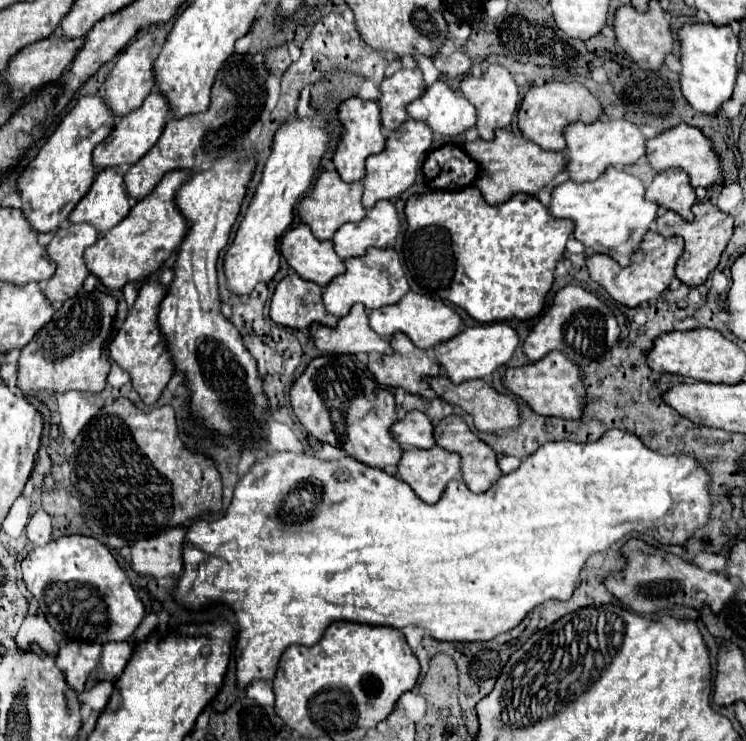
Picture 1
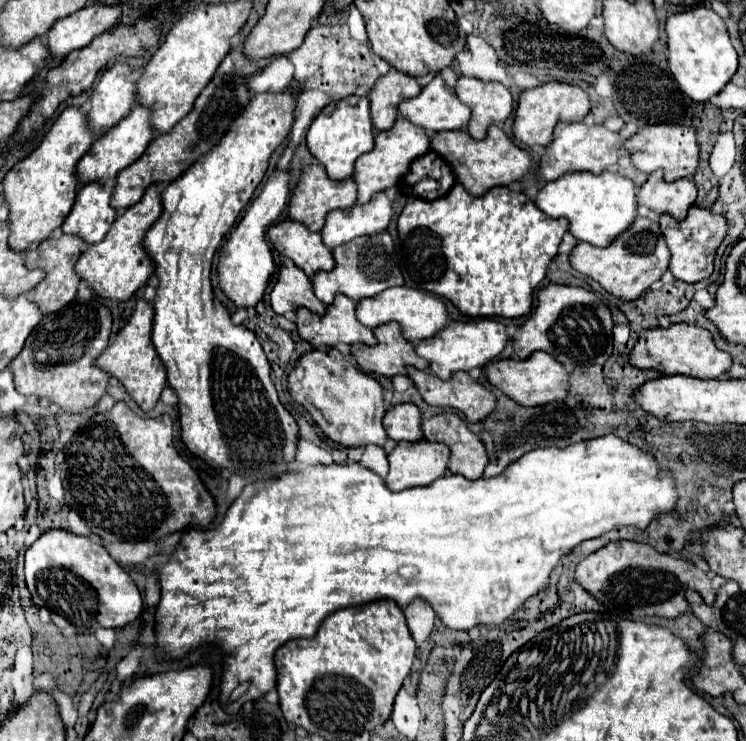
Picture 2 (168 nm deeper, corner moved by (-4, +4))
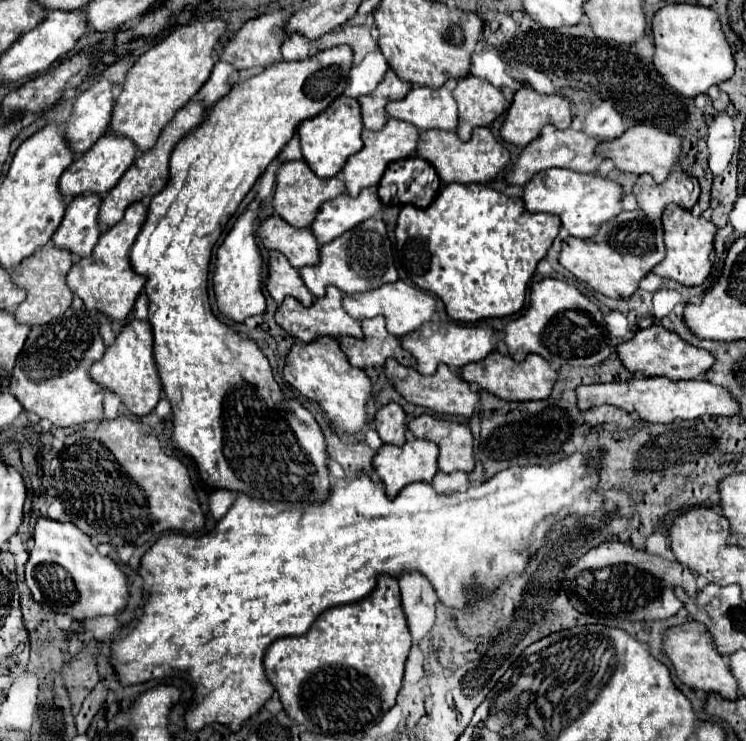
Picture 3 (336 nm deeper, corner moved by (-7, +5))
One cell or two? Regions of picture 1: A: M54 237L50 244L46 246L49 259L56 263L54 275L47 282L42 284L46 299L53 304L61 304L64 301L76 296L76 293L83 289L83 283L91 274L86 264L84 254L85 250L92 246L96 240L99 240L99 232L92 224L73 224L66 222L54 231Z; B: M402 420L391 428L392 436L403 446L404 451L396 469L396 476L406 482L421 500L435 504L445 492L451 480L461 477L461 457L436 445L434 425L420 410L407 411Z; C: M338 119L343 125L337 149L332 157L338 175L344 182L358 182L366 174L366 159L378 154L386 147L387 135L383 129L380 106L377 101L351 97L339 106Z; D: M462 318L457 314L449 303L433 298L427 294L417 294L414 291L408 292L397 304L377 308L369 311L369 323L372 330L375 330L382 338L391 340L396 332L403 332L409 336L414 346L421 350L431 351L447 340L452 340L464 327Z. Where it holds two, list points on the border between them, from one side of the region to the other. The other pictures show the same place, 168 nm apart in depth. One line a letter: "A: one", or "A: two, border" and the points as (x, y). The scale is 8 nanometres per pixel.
A: one
B: two, border (435, 445), (428, 449), (404, 448)
C: one
D: one

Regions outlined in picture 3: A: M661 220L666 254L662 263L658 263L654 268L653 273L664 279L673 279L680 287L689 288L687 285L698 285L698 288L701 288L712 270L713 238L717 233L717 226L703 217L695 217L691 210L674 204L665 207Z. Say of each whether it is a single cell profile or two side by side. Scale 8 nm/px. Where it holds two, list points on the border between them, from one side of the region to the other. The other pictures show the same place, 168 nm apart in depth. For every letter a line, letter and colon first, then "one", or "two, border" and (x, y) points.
A: one

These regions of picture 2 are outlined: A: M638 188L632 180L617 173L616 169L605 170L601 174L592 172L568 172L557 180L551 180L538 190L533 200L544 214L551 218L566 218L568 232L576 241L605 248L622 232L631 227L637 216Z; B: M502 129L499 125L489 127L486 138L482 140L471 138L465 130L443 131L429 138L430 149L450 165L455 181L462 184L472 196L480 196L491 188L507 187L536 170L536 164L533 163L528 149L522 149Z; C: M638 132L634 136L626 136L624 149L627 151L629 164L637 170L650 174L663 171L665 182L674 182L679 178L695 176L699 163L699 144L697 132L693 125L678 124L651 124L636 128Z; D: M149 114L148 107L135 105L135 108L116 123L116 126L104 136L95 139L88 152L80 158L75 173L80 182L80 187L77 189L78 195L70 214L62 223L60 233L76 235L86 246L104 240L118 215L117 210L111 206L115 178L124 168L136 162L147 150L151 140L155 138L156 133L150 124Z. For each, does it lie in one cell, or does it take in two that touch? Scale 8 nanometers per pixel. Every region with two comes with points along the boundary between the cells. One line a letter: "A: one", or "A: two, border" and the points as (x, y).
A: one
B: one
C: one
D: two, border (114, 179), (96, 180), (83, 183), (80, 186)

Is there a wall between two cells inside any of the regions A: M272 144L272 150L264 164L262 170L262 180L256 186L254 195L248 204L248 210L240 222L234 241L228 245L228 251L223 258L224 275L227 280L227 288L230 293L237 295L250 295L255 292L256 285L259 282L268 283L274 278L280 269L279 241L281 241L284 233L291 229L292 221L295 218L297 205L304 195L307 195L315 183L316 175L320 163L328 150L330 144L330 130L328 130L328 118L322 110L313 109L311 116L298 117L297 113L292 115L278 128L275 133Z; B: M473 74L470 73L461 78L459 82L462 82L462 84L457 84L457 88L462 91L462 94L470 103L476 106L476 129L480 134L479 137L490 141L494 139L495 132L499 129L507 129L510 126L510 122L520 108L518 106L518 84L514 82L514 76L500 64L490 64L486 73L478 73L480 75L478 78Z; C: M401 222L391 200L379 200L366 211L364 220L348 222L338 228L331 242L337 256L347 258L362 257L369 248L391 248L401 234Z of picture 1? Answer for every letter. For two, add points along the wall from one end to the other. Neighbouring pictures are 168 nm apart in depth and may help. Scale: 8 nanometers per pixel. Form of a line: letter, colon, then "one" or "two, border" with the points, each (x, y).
A: one
B: one
C: one

